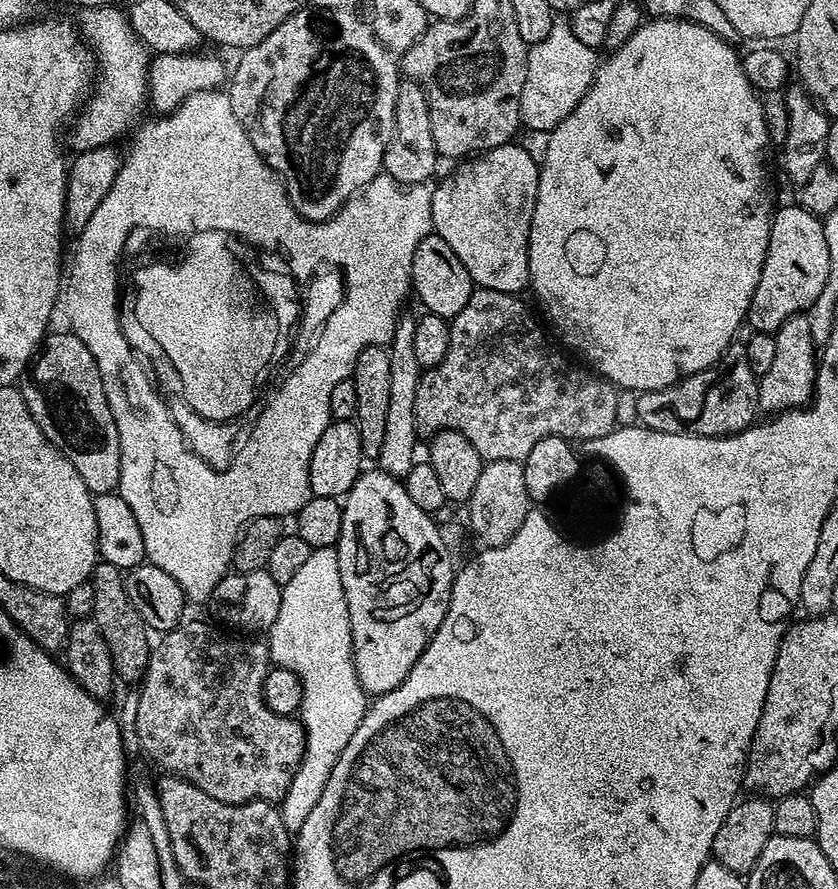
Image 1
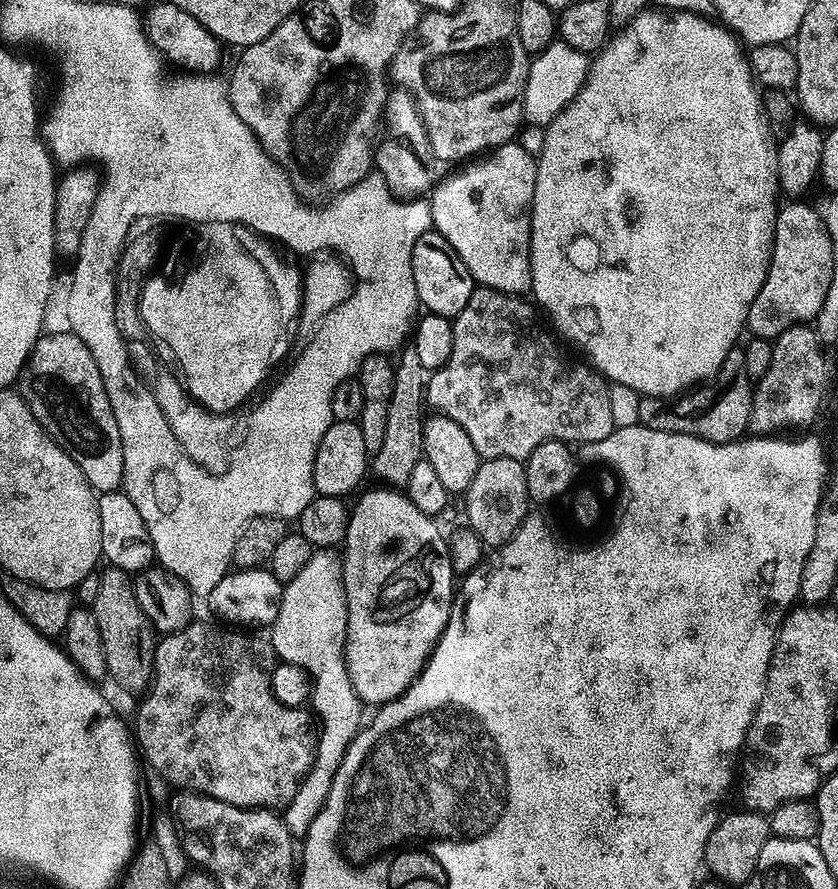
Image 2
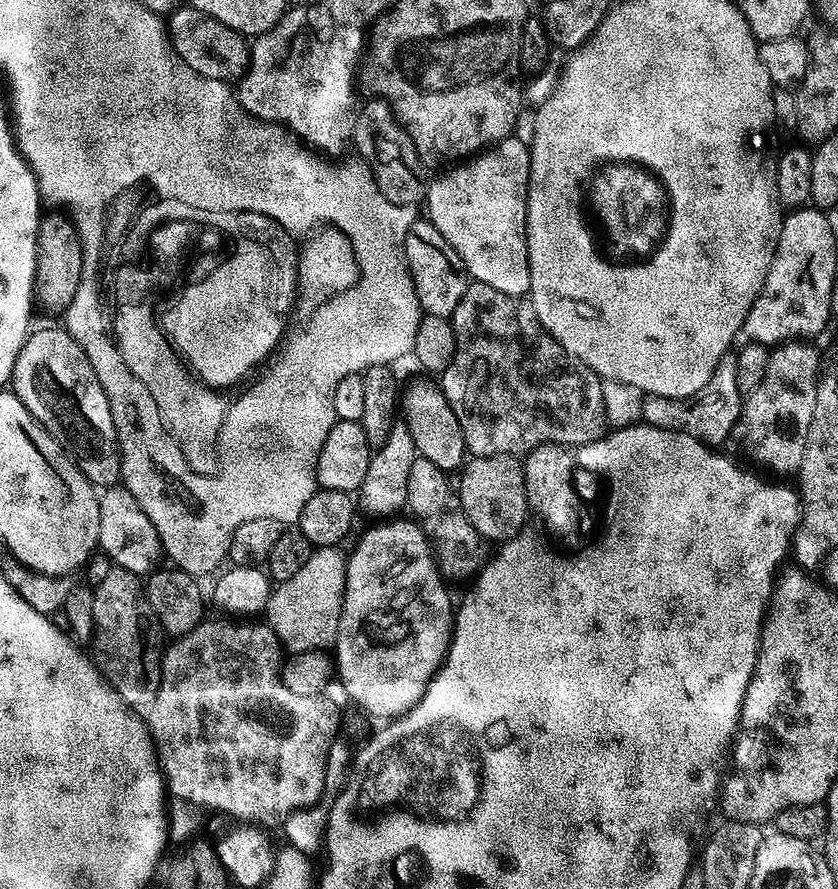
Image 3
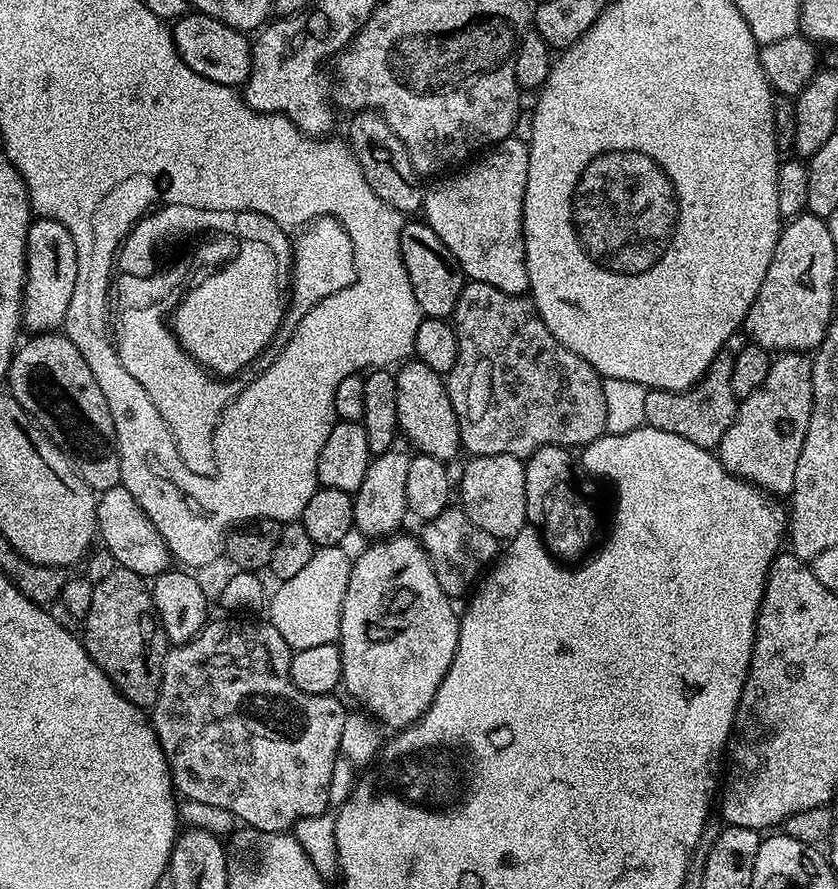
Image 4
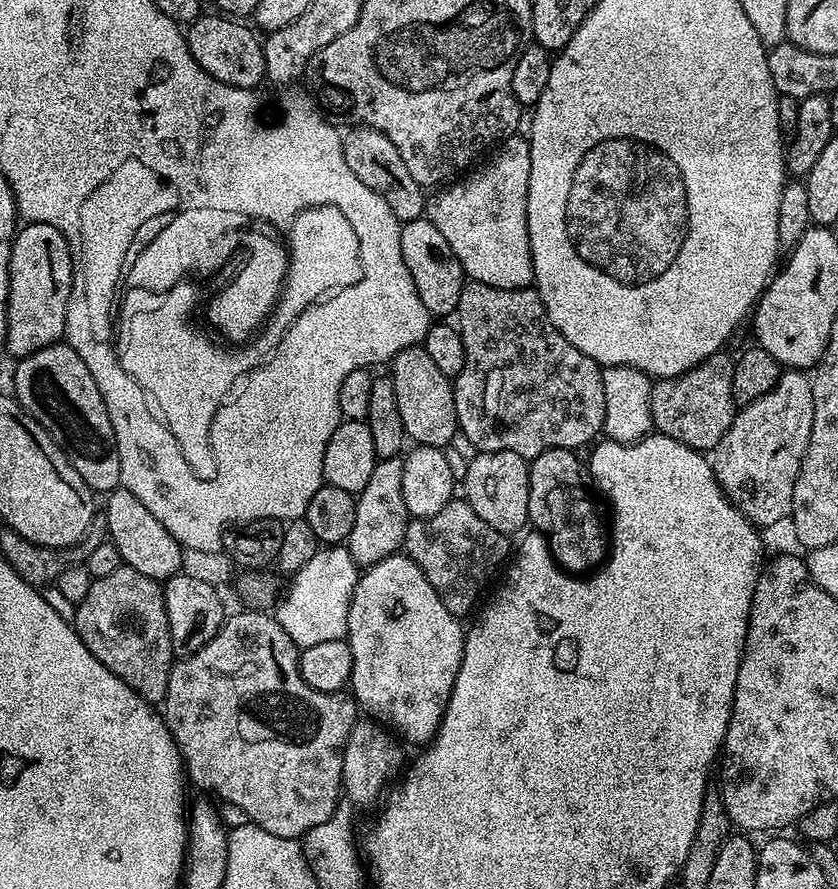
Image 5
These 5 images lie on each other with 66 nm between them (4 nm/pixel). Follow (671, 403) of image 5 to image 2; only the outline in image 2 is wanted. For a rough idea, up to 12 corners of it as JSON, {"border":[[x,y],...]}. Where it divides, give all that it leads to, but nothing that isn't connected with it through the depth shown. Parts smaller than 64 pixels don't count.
{"border":[[730,350],[704,412],[641,396],[645,428],[731,444],[748,432],[754,382]]}

